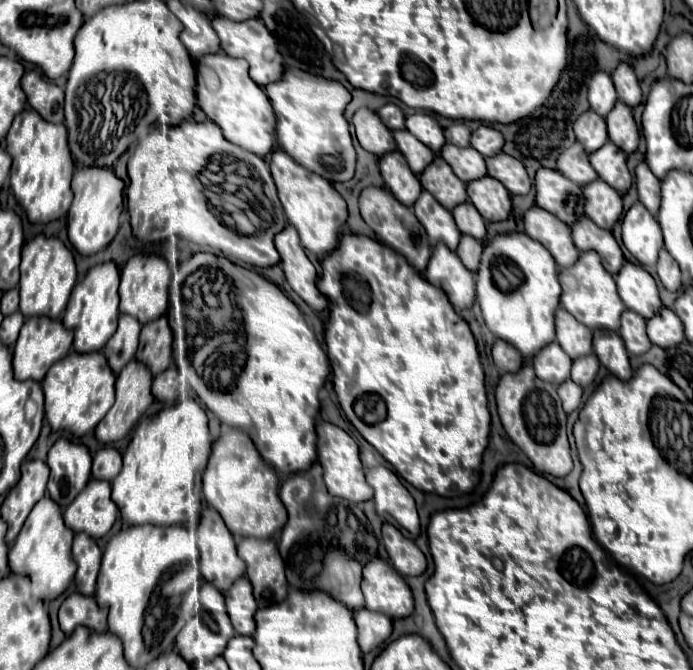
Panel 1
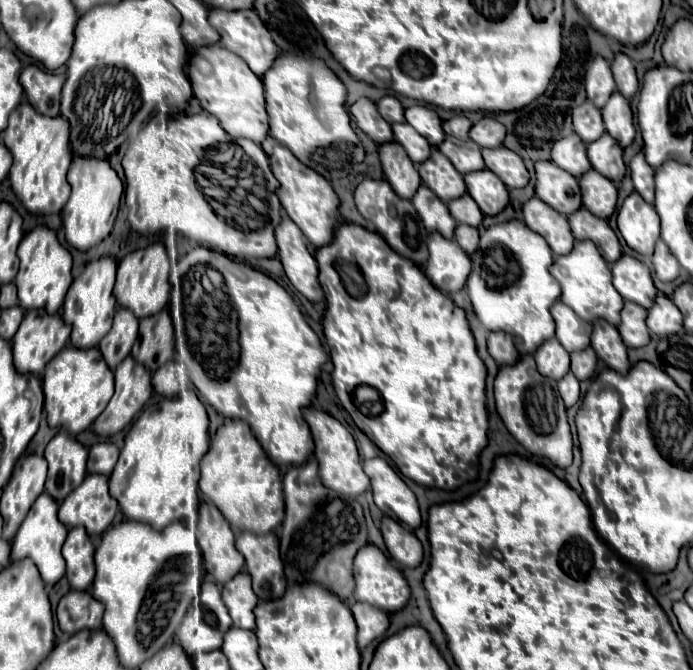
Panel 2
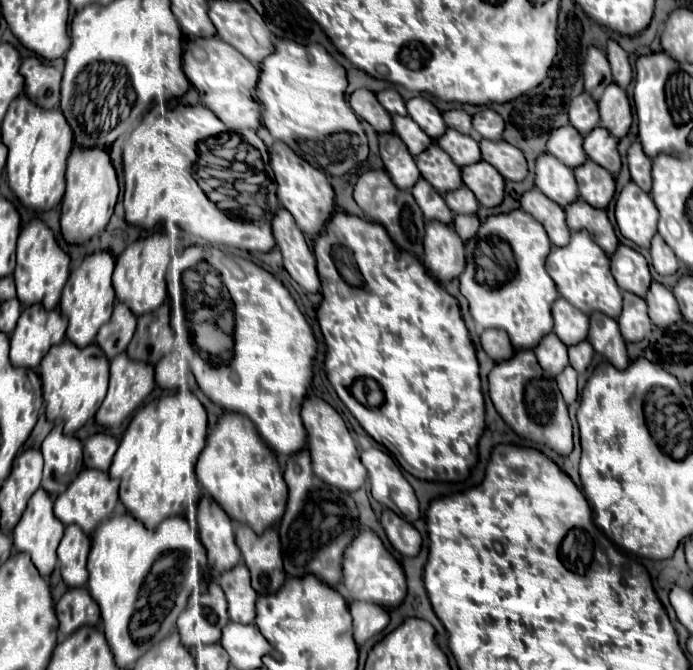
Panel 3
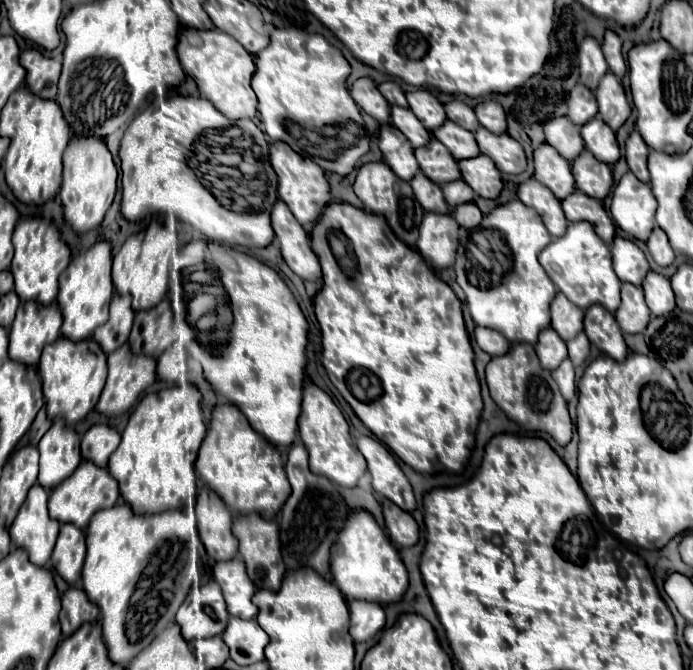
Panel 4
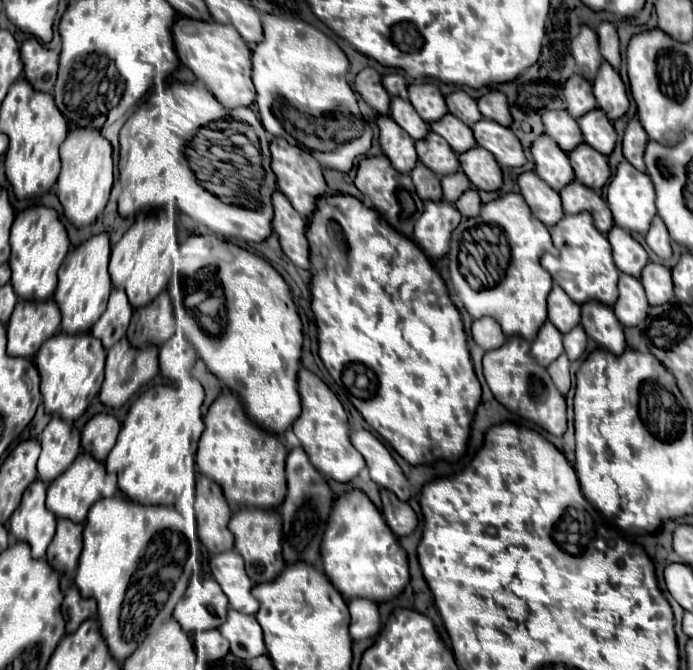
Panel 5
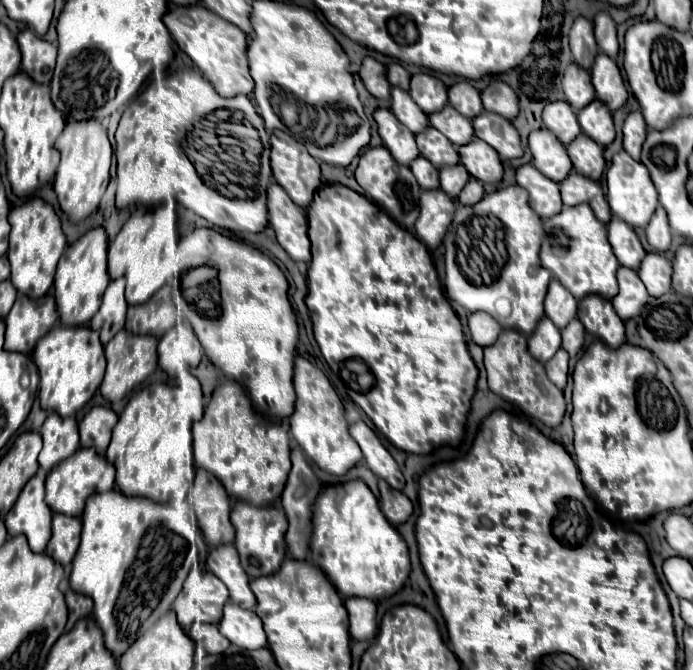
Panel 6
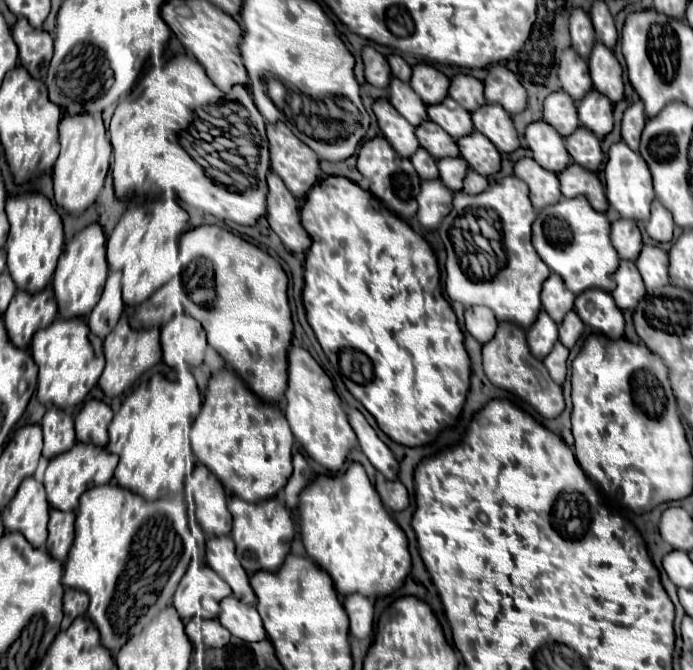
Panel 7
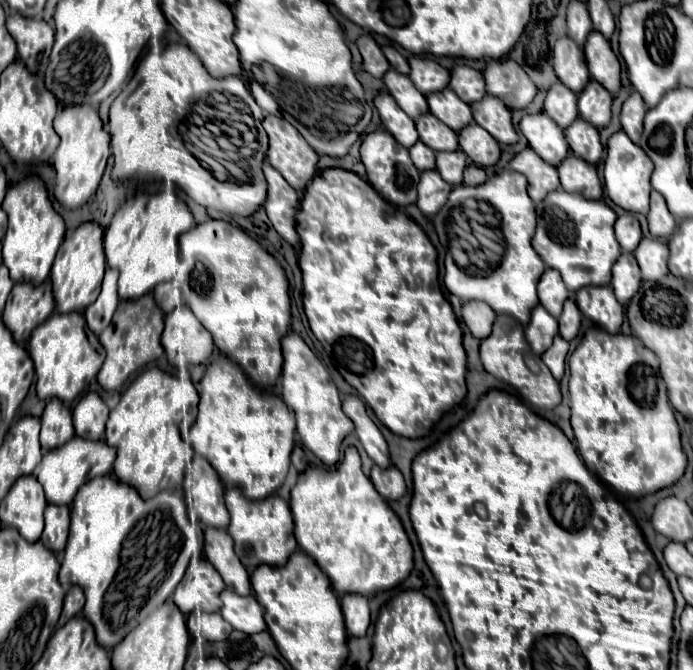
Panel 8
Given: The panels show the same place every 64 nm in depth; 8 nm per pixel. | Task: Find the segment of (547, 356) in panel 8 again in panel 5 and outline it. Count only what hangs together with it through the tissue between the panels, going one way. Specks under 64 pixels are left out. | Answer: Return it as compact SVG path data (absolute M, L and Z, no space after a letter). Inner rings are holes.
M562 354L558 356L550 366L548 366L548 374L552 378L552 382L556 384L556 388L566 394L568 388L570 388L570 362L568 362L568 356Z

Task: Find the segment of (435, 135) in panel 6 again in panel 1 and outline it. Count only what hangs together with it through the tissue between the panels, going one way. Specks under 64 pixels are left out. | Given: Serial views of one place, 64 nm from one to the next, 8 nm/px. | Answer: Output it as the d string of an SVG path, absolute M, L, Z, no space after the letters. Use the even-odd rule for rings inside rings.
M434 156L434 160L420 172L420 184L448 210L468 200L466 184L452 172L442 156Z

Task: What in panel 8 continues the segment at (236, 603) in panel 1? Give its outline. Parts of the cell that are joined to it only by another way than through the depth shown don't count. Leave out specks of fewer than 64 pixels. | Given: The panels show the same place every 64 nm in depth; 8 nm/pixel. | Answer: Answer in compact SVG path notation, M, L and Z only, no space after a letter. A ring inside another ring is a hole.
M204 528L204 552L206 558L214 564L214 568L220 572L224 584L228 588L232 588L238 594L252 594L250 588L250 576L244 568L244 564L240 564L236 552L234 552L234 544L232 538L228 536L228 532L224 528Z

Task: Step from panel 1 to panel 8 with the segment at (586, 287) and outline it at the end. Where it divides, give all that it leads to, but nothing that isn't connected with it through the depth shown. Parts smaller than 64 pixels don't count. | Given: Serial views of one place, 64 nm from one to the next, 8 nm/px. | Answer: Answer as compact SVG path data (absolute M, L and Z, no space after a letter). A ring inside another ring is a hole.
M558 188L536 204L536 232L532 246L548 268L556 268L562 274L570 292L584 286L604 286L610 284L612 266L622 254L614 234L614 222L616 212L604 200L588 200Z

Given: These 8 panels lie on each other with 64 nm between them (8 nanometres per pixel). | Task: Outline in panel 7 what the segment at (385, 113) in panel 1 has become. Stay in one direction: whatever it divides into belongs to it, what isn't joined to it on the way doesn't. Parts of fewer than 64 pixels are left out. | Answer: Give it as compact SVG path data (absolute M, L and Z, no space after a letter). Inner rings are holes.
M390 54L390 56L388 56L388 64L390 64L390 68L392 68L392 76L396 76L396 78L400 78L400 80L404 80L404 82L410 80L412 68L408 66L408 62L406 62L402 56Z

